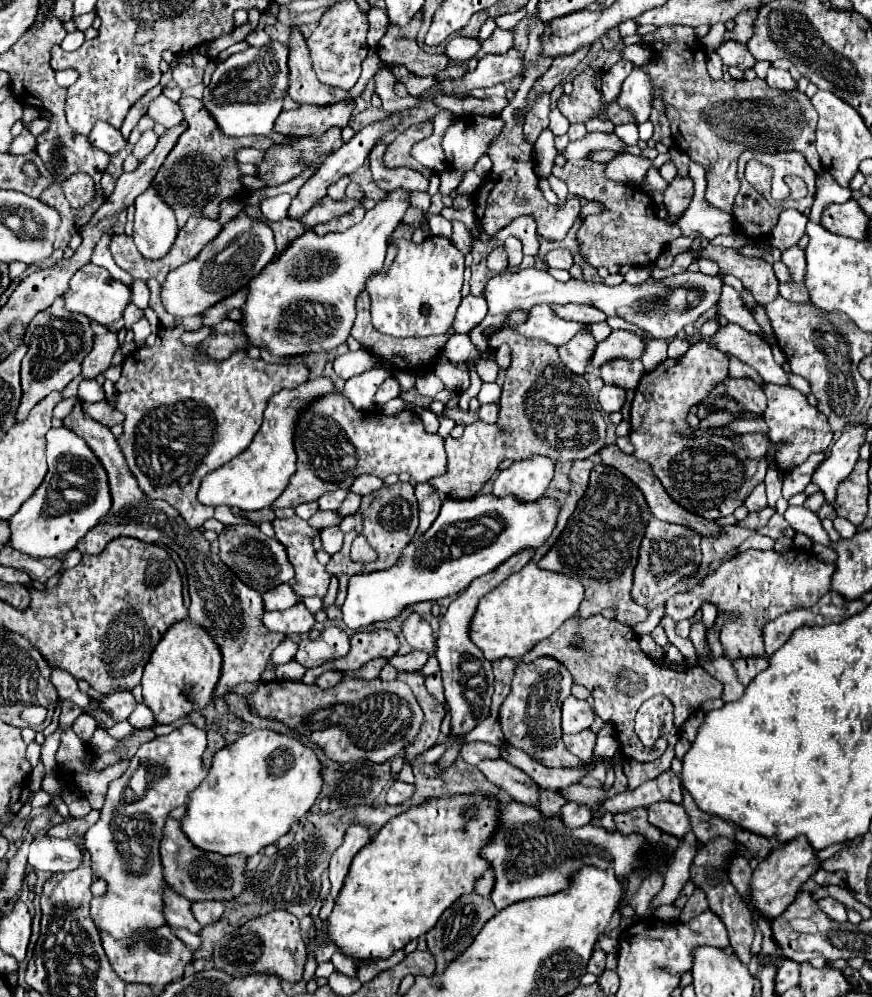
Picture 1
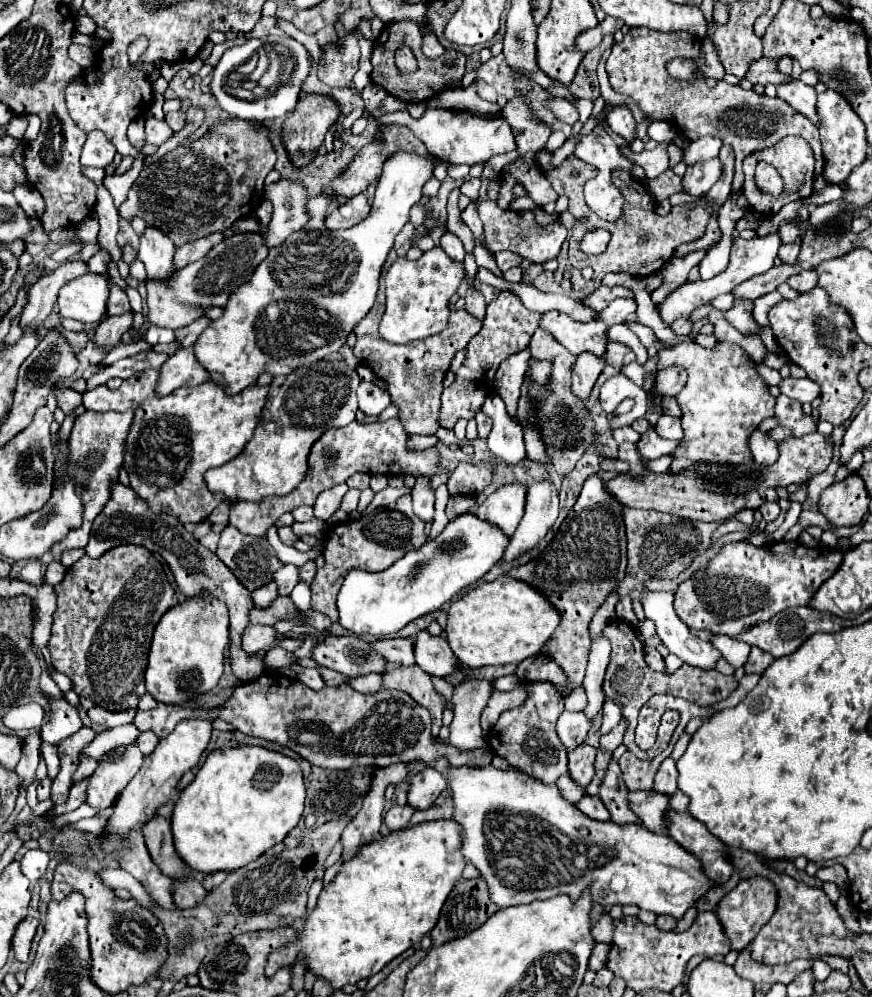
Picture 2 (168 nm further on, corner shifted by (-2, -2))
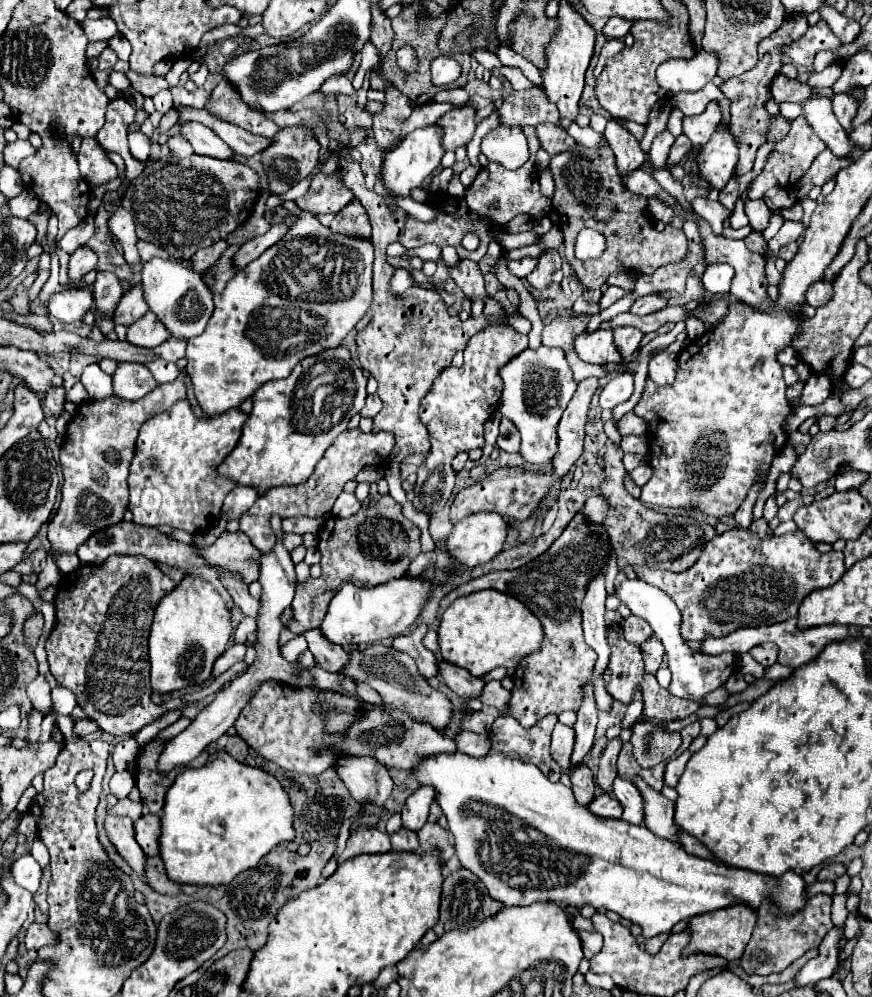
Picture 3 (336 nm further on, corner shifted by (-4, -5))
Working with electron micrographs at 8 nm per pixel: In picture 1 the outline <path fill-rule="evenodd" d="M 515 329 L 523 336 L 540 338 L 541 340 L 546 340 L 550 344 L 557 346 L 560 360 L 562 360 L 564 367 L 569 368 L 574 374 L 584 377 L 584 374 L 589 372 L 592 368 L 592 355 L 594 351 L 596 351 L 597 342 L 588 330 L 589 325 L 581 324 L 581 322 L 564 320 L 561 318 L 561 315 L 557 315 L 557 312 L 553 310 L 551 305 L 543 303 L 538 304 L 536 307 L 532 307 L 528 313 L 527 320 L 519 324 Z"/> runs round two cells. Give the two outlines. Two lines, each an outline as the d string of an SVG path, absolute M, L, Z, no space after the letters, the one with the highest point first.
M543 303L532 307L527 320L515 329L523 336L540 338L554 346L564 347L581 331L588 330L589 325L564 320L561 315L557 315L551 305Z
M589 330L581 331L564 347L558 347L560 360L564 367L569 368L574 374L584 377L584 374L592 368L592 355L596 351L596 345L597 342Z

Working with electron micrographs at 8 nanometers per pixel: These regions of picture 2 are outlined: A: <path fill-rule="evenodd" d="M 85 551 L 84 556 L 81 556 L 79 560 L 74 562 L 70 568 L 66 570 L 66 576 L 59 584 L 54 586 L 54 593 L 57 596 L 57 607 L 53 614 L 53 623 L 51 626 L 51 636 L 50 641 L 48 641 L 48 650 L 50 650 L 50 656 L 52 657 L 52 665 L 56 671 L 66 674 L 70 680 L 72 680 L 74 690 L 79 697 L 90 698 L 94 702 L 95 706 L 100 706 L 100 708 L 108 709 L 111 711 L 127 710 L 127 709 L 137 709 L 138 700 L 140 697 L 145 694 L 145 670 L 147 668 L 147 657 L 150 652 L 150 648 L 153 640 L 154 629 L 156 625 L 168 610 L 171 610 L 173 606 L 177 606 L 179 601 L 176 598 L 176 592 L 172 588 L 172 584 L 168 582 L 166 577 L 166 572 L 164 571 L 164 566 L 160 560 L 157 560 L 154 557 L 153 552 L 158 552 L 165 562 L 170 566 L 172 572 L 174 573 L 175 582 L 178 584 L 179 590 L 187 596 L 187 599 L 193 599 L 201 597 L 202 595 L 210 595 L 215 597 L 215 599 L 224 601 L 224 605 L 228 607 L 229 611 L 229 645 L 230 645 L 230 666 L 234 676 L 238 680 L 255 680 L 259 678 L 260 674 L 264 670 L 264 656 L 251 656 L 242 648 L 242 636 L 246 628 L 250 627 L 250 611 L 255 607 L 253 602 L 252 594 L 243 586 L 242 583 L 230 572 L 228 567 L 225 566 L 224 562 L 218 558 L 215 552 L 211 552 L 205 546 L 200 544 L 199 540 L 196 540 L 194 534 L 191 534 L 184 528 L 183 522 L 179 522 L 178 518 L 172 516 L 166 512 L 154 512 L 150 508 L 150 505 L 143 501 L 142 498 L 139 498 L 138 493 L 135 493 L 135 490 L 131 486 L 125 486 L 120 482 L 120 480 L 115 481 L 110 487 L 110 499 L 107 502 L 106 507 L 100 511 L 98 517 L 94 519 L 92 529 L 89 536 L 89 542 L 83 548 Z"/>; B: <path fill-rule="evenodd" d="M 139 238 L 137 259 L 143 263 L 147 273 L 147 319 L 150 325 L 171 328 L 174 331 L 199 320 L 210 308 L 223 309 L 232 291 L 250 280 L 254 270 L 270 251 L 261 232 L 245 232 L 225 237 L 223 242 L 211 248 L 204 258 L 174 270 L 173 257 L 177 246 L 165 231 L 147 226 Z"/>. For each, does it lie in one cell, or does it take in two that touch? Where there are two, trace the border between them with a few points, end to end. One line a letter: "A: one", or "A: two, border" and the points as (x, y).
A: two, border (152, 552), (140, 544), (121, 543), (107, 549), (98, 557), (91, 557), (85, 553)
B: two, border (174, 270), (165, 280), (147, 281)

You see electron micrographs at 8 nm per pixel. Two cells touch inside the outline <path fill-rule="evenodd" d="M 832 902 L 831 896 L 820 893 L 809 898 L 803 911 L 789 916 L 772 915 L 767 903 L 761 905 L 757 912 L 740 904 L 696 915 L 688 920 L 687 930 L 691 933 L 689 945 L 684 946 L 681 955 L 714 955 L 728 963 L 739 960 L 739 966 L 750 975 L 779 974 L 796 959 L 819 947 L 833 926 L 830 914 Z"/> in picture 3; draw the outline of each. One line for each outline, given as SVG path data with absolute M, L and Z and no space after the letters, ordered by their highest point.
M820 893L809 898L803 911L789 916L774 916L769 911L769 904L761 905L757 911L756 926L739 960L739 966L750 975L779 974L796 959L819 947L833 926L830 914L832 902L831 896Z
M732 905L725 909L711 911L696 915L688 920L687 930L689 930L689 945L684 946L682 957L695 954L706 954L722 957L728 963L740 960L744 953L746 944L751 939L753 929L756 926L757 912L750 909L747 905Z

